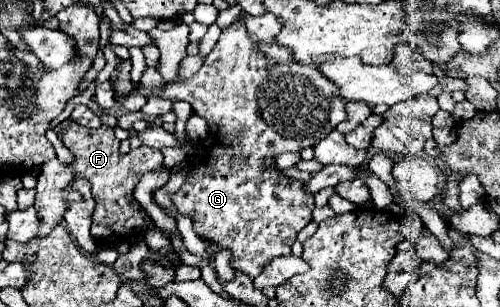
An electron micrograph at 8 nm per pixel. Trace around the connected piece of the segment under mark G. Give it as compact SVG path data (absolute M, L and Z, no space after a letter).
M241 19L221 33L201 69L191 79L183 83L167 83L161 91L139 87L139 93L145 97L159 93L171 101L187 101L191 103L195 115L207 121L207 151L203 153L197 149L191 155L187 183L171 195L171 201L179 215L193 219L193 229L199 237L229 249L233 253L231 265L237 271L247 273L251 279L255 279L275 257L291 255L291 245L295 243L297 233L311 221L311 211L315 207L313 195L303 191L301 181L285 177L277 169L275 157L281 153L301 153L305 147L315 147L315 143L325 139L345 119L345 101L335 97L335 91L335 83L325 79L311 65L291 63L267 67L267 59L259 55L259 47L247 35Z

